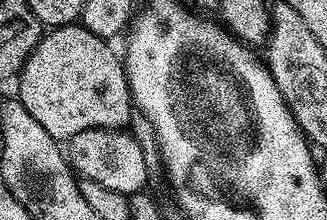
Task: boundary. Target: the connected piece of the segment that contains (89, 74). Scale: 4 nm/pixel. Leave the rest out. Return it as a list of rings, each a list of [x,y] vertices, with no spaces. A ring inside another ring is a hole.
[[[74,23],[50,28],[29,50],[19,74],[19,100],[57,142],[68,142],[70,137],[78,137],[88,129],[120,129],[128,126],[129,116],[135,113],[124,60],[109,45],[112,44],[106,38]]]

